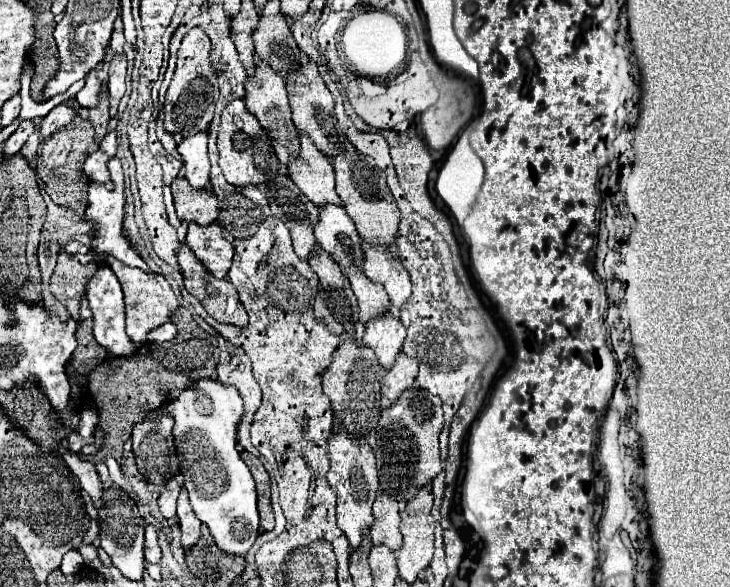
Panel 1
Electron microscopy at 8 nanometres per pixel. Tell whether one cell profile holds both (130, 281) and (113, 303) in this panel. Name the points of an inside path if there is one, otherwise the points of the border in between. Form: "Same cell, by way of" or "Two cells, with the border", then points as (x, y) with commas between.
Two cells, with the border (106, 263), (115, 272), (118, 282), (121, 284), (124, 293), (126, 332), (137, 347)

